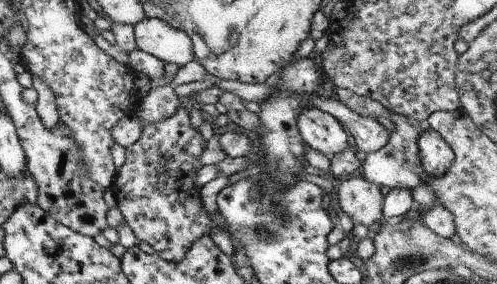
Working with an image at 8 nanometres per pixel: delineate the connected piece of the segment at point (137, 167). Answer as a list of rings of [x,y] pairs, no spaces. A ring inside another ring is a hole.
[[[180,107],[177,113],[165,121],[157,121],[157,123],[141,122],[141,137],[137,143],[133,143],[131,147],[127,147],[125,154],[127,159],[123,163],[123,167],[119,169],[116,175],[115,183],[111,188],[117,199],[117,208],[121,210],[124,221],[133,229],[137,240],[144,241],[150,245],[155,254],[166,261],[181,261],[183,255],[191,248],[191,245],[203,237],[203,235],[211,236],[213,227],[221,227],[223,231],[229,233],[225,219],[218,212],[211,217],[205,207],[201,197],[201,188],[195,183],[197,171],[201,169],[201,153],[205,151],[207,143],[201,137],[201,133],[191,127],[190,112]]]

